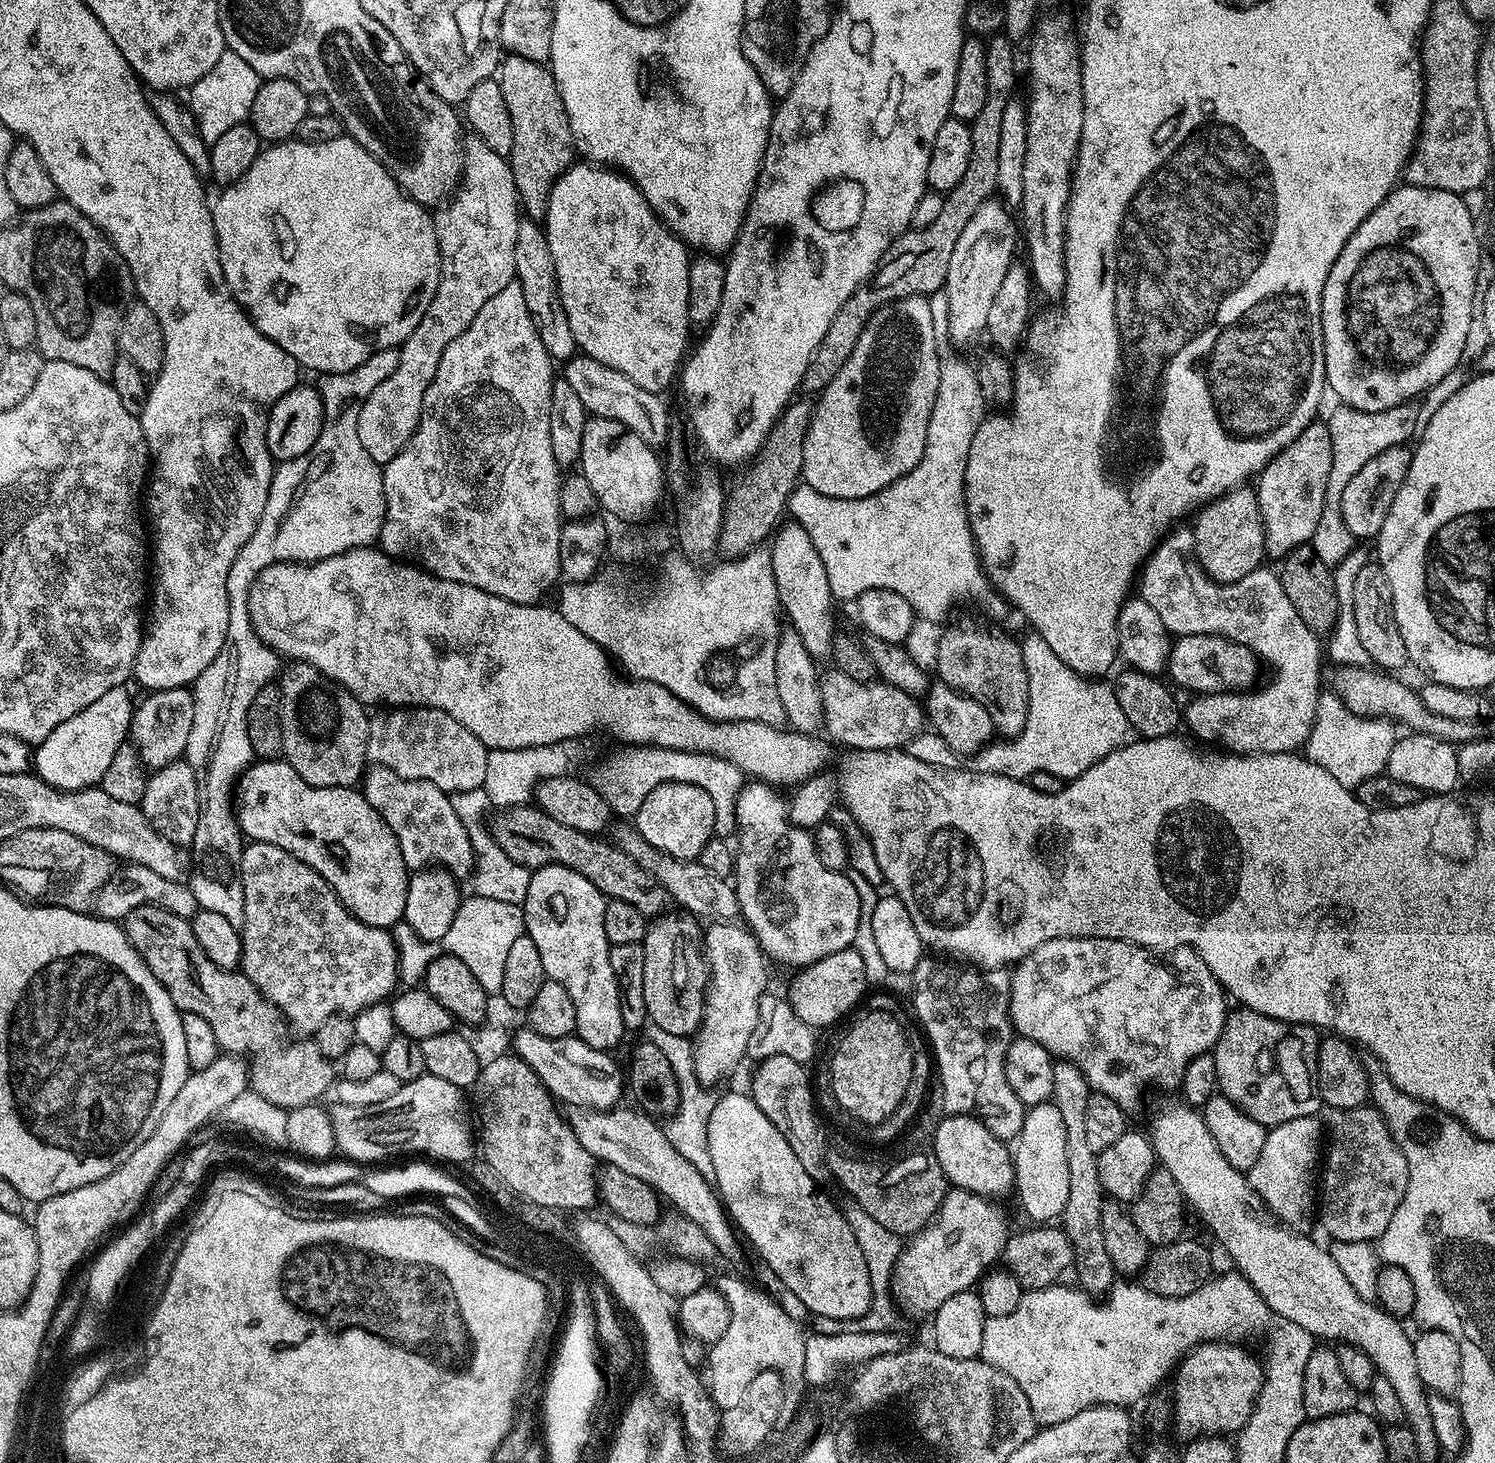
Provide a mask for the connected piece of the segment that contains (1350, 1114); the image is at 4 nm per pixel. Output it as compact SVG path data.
M1337 1108L1326 1120L1326 1151L1322 1156L1322 1191L1318 1196L1318 1224L1329 1232L1332 1240L1342 1242L1376 1242L1390 1226L1394 1210L1408 1189L1408 1163L1382 1114L1377 1108Z

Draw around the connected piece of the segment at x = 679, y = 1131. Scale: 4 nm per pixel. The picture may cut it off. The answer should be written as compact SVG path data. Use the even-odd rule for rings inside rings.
M652 1028L651 1039L655 1040L658 1050L666 1054L667 1061L676 1075L676 1087L678 1089L678 1103L674 1111L667 1117L668 1125L663 1125L663 1132L668 1136L670 1146L686 1158L686 1162L693 1164L696 1158L704 1158L704 1148L708 1144L708 1119L712 1108L717 1102L715 1095L711 1096L709 1089L700 1083L694 1070L694 1058L692 1057L692 1042L689 1037L678 1034L666 1034L666 1030Z

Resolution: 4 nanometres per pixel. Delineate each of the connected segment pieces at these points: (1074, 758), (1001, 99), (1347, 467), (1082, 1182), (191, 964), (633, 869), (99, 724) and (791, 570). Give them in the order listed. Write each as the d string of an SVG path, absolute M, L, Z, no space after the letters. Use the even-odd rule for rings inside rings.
M1034 630L1029 631L1028 637L1020 640L1020 649L1028 671L1026 726L1022 734L997 739L980 749L974 757L975 771L999 774L1006 778L1023 781L1027 781L1036 772L1045 772L1054 774L1067 782L1075 780L1086 770L1090 770L1090 766L1106 758L1106 754L1132 743L1134 733L1130 726L1130 718L1126 718L1121 704L1118 703L1115 687L1111 683L1100 684L1104 682L1096 678L1083 678L1077 675L1074 670L1070 670L1070 666L1066 666L1066 662L1062 662L1062 658L1058 658L1058 654L1054 654L1054 650L1050 650L1050 646L1046 646L1046 638L1042 638Z
M996 34L986 44L986 78L988 93L986 106L978 113L978 118L970 122L970 162L966 166L966 178L954 186L944 196L944 205L934 222L925 228L912 228L902 233L890 246L890 250L880 261L879 268L872 273L869 283L864 284L838 310L834 322L830 322L830 330L826 330L826 338L812 355L810 366L804 375L803 391L819 394L846 366L846 358L854 354L854 346L858 346L858 338L862 338L862 330L866 330L866 322L884 304L892 304L907 296L931 297L932 292L939 293L946 282L946 270L950 270L950 258L954 254L954 245L966 227L966 222L974 218L978 206L984 201L993 199L998 182L998 141L1002 134L1002 110L1006 110L1006 102L1013 99L1016 88L1016 56L1012 53L1013 41L1003 34Z
M1411 403L1399 404L1390 410L1367 412L1347 406L1336 406L1336 409L1326 417L1330 430L1330 446L1332 447L1332 461L1330 462L1330 478L1321 518L1317 529L1311 538L1311 546L1329 566L1341 564L1354 551L1354 538L1350 530L1346 530L1346 522L1342 522L1340 513L1340 499L1342 490L1346 490L1346 482L1374 458L1374 454L1382 454L1382 450L1392 448L1395 444L1404 444L1417 435L1416 412ZM1412 436L1412 437L1411 437Z
M1057 1059L1054 1063L1054 1090L1051 1103L1062 1110L1062 1123L1066 1126L1066 1170L1070 1170L1070 1195L1062 1217L1062 1229L1073 1244L1074 1273L1079 1287L1089 1296L1100 1298L1107 1293L1118 1273L1106 1254L1106 1242L1102 1239L1102 1208L1106 1193L1098 1178L1096 1153L1086 1142L1086 1102L1090 1089L1082 1070L1069 1060Z
M143 904L131 909L122 920L122 927L134 950L146 962L146 966L158 978L158 982L168 991L181 1013L198 1014L198 1018L206 1018L214 1029L214 1038L218 1038L221 1053L231 1054L237 1058L246 1058L248 1065L248 1083L251 1091L261 1095L266 1101L282 1109L297 1108L317 1103L323 1092L327 1093L334 1083L334 1064L324 1053L318 1050L315 1039L292 1038L290 1028L282 1019L282 1013L276 1005L256 989L239 970L220 968L198 946L198 938L194 938L191 923L178 914L170 914L153 904Z
M531 803L503 809L499 815L496 821L491 821L490 831L498 846L514 862L531 870L545 868L547 864L566 866L582 874L582 878L590 878L590 882L594 882L594 886L598 886L600 893L608 900L630 902L630 906L636 907L643 916L649 918L669 911L670 897L666 889L649 872L642 870L638 862L617 848L615 843L608 841L607 844L599 835L564 826Z
M127 687L106 690L98 702L90 702L90 706L74 714L74 718L66 718L58 730L35 745L35 775L62 792L78 792L99 785L102 774L106 774L106 766L110 766L114 758L114 750L125 743L132 727L134 699L128 691Z
M781 523L770 540L772 573L780 608L783 615L784 612L788 615L787 623L798 634L798 638L802 638L802 646L806 646L813 660L827 661L832 655L832 639L836 637L838 625L832 614L834 594L830 590L826 564L822 558L818 558L818 550L814 550L814 542L810 542L810 534L806 534L801 524L787 523Z

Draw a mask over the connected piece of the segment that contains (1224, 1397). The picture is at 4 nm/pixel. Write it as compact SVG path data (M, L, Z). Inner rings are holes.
M1205 1342L1197 1344L1179 1361L1174 1372L1176 1397L1170 1400L1174 1432L1177 1437L1178 1435L1184 1436L1183 1438L1195 1438L1201 1434L1236 1434L1241 1428L1247 1426L1260 1393L1260 1387L1264 1384L1264 1365L1259 1359L1255 1360L1246 1349L1239 1348L1236 1344L1239 1343Z

